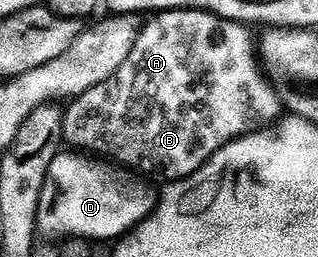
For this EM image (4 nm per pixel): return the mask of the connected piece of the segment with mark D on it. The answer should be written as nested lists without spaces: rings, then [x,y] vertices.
[[[59,152],[48,168],[46,183],[39,198],[37,233],[41,237],[43,234],[42,238],[46,240],[56,240],[54,238],[62,238],[65,234],[70,238],[121,239],[131,233],[145,218],[149,218],[158,205],[156,190],[146,182],[149,181],[105,160],[95,160],[78,152]]]

